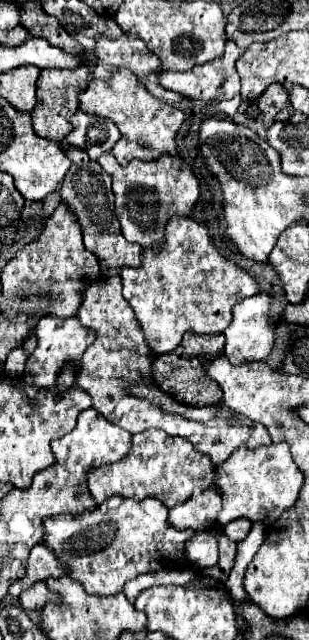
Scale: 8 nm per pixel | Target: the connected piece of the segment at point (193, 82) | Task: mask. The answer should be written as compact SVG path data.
M228 41L222 57L212 59L210 63L204 63L204 65L194 65L190 71L158 71L156 77L164 89L176 91L190 101L204 101L204 103L226 101L226 99L232 99L240 91L240 79L234 69L234 63L242 53L244 53L244 49L240 49L236 43Z

